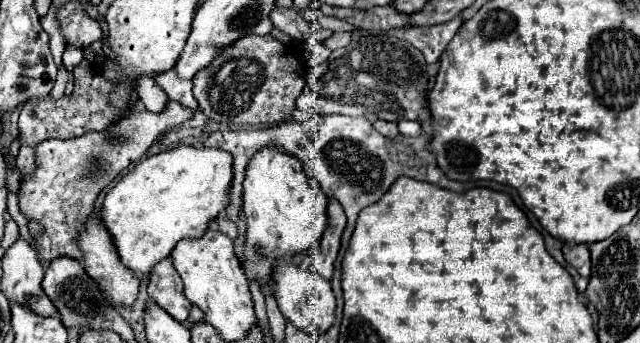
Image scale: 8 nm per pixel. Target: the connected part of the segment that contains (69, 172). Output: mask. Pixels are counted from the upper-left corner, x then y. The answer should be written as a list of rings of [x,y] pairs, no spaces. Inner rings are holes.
[[[169,102],[167,108],[159,114],[133,110],[109,132],[87,132],[71,140],[43,140],[43,144],[35,146],[35,170],[29,180],[21,182],[17,196],[21,214],[29,220],[37,220],[43,226],[43,232],[33,236],[33,248],[37,250],[39,260],[43,264],[49,264],[59,256],[79,260],[81,250],[75,246],[75,240],[81,230],[81,222],[91,212],[91,204],[95,202],[99,192],[109,186],[131,162],[139,160],[155,140],[159,140],[165,132],[183,124],[191,116],[191,110],[183,108],[177,102]],[[91,160],[97,160],[101,164],[101,172],[89,182],[89,178],[85,176]]]

